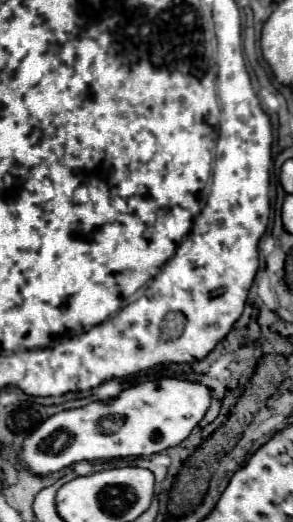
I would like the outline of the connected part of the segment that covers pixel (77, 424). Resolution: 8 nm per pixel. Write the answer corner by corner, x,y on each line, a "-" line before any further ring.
159,377
137,383
123,389
115,399
93,401
85,407
51,415
25,439
21,461
35,475
49,475
83,459
147,457
187,439
209,405
211,391
199,381

